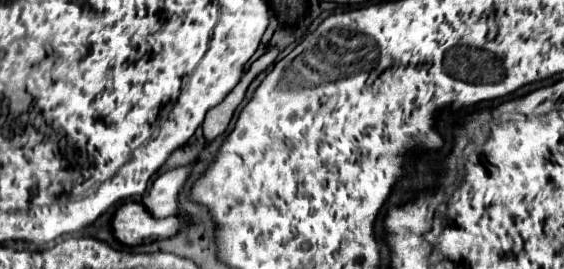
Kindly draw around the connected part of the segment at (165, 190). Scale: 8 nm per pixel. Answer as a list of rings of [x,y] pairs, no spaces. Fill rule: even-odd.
[[[195,163],[173,167],[153,181],[151,189],[141,199],[151,209],[153,217],[171,217],[179,213],[179,191],[187,183],[193,165]]]

